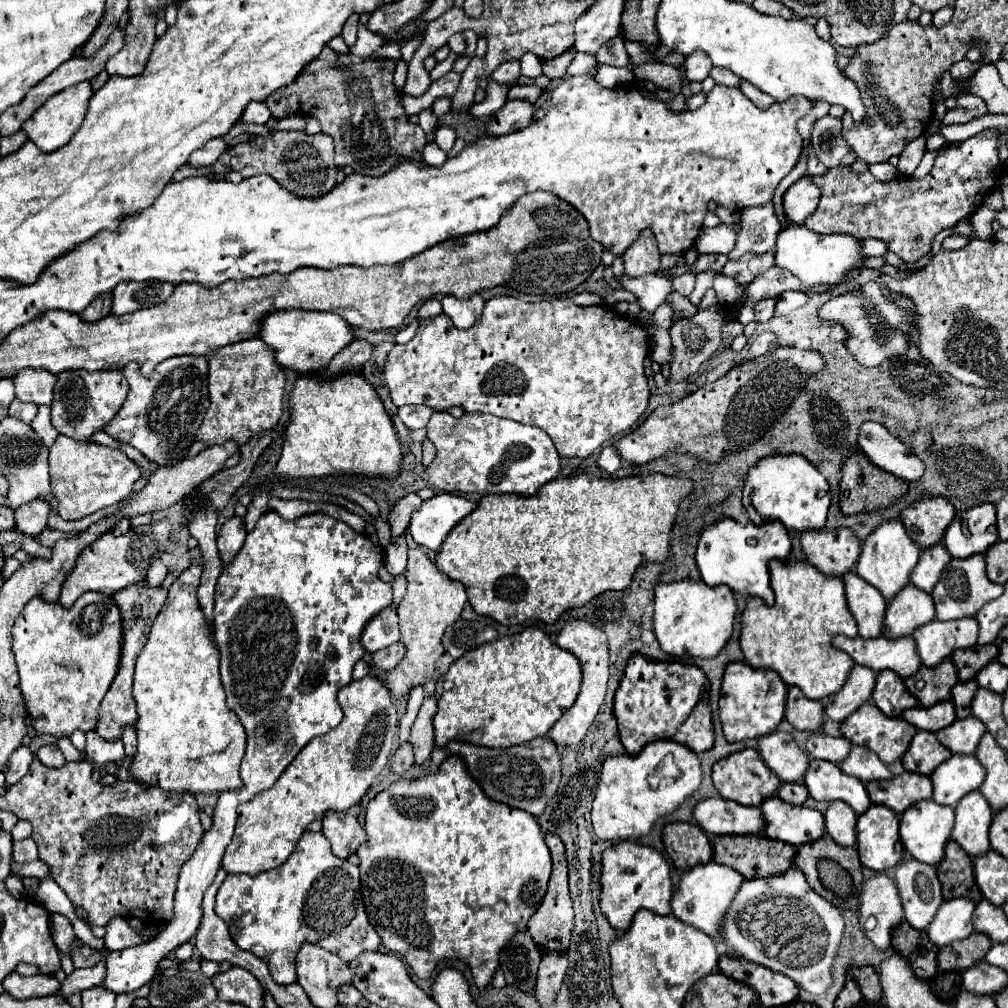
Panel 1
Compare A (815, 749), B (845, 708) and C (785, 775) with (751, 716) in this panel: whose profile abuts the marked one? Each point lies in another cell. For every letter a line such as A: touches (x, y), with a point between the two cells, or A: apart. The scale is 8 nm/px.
A: apart
B: apart
C: touches (767, 734)

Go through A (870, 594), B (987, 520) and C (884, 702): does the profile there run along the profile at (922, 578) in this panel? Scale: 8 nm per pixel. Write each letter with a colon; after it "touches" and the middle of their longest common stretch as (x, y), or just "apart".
A: apart
B: touches (947, 550)
C: apart

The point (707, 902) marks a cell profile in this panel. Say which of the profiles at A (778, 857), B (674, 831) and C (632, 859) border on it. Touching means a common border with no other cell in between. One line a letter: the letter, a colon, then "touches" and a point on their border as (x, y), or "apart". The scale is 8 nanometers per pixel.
A: touches (730, 867)
B: touches (696, 865)
C: touches (670, 900)

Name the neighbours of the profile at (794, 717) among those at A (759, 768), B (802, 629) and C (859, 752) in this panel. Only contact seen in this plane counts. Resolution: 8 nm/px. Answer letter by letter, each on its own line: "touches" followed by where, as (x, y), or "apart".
A: apart
B: touches (805, 694)
C: apart

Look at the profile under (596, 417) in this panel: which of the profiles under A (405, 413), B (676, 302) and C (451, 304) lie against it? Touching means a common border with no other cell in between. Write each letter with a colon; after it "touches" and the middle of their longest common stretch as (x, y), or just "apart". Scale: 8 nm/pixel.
A: touches (418, 404)
B: apart
C: touches (466, 327)

